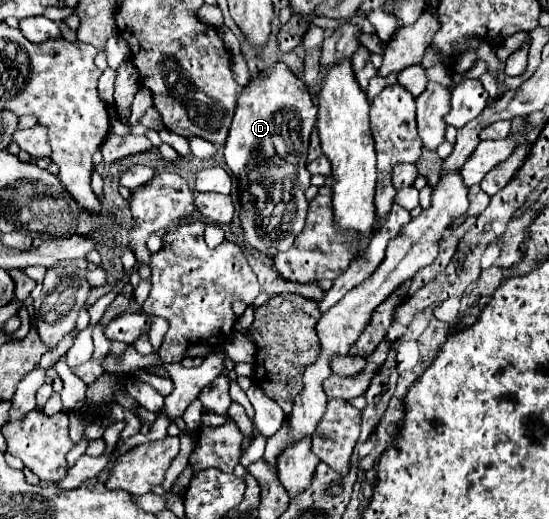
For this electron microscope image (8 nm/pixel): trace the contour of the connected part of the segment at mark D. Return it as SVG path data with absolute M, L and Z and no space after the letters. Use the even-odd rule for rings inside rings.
M282 62L274 64L264 76L252 78L238 94L236 114L224 144L224 158L240 180L240 222L246 240L270 258L274 258L276 252L288 250L306 222L308 202L304 190L310 186L306 154L310 132L316 124L316 112L304 82ZM276 182L278 192L272 192ZM252 186L256 186L256 192L250 192ZM278 196L282 196L282 200L274 210L256 210L256 202L262 202L262 208L266 208L274 204Z

